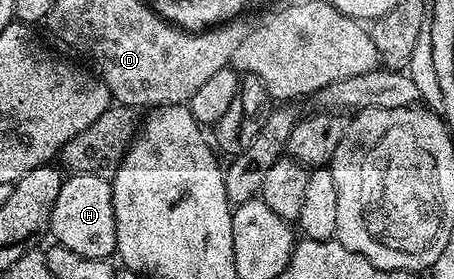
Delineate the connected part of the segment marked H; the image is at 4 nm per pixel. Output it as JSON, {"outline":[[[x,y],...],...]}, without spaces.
{"outline":[[[72,173],[63,180],[60,196],[56,199],[56,207],[52,207],[49,236],[68,251],[76,251],[76,255],[84,255],[84,259],[100,259],[105,261],[115,256],[116,215],[112,207],[112,184],[107,178],[91,173]]]}

